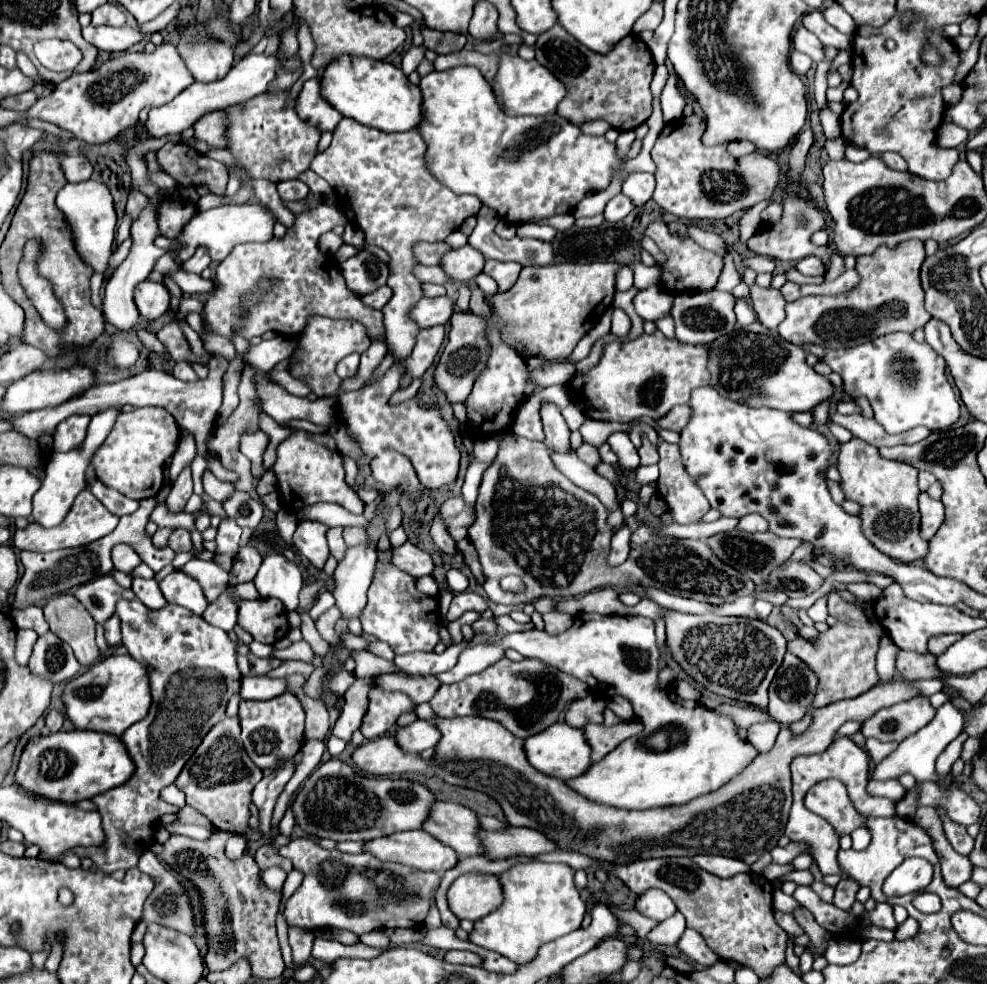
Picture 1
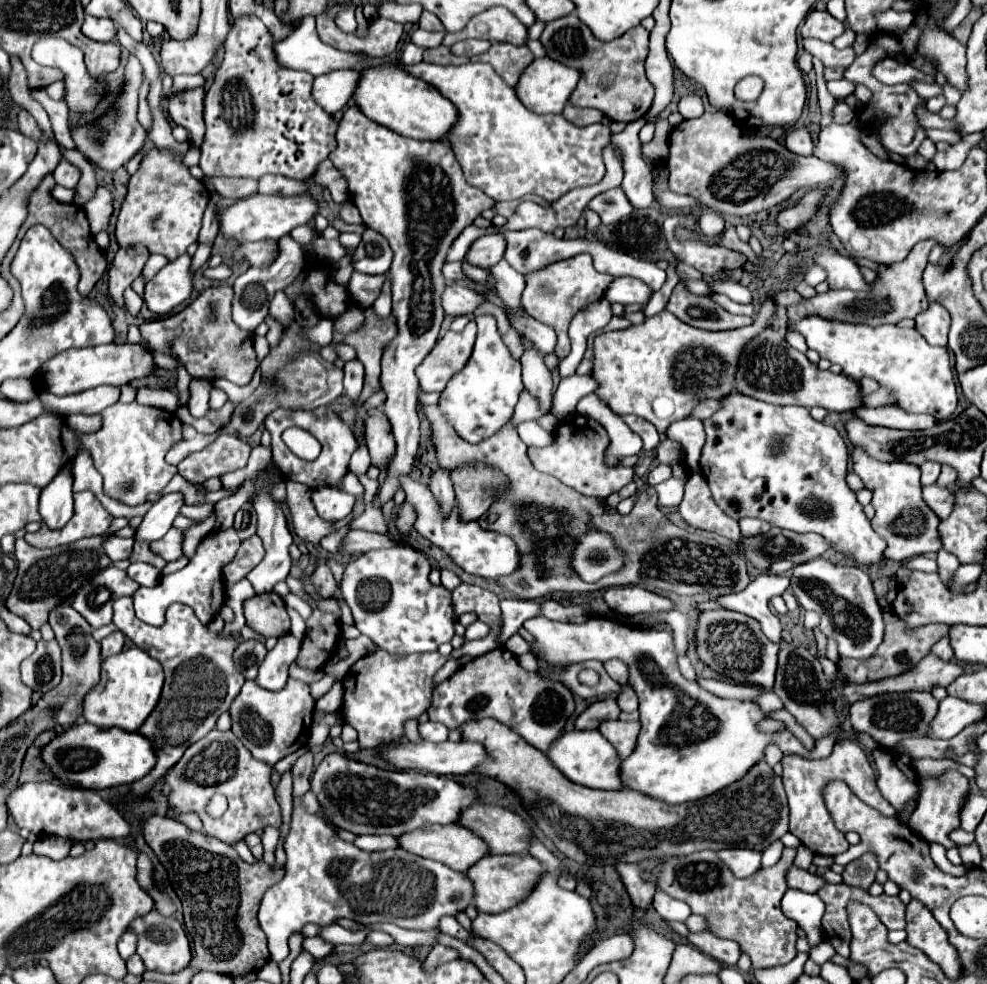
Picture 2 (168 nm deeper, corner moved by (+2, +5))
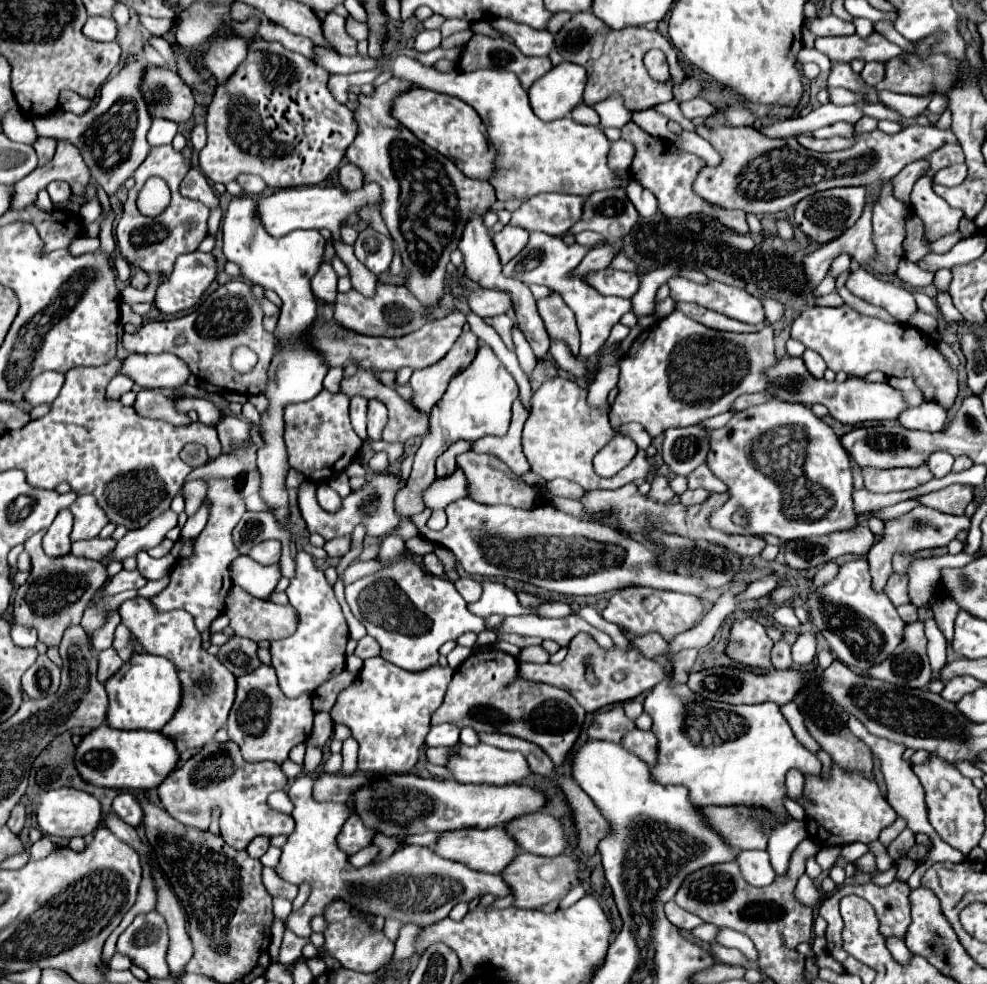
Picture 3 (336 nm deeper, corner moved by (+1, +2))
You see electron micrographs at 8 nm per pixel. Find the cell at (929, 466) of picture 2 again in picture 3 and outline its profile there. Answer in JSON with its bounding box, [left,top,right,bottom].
[928,452,954,478]

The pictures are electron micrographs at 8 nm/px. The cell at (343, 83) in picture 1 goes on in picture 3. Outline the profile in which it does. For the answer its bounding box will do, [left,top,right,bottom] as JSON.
[392,88,494,180]

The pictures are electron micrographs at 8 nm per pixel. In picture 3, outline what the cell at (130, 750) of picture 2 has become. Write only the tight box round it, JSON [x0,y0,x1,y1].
[74,724,178,790]

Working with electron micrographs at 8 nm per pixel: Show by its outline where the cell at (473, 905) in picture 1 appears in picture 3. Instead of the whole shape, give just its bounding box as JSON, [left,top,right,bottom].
[502,852,578,908]

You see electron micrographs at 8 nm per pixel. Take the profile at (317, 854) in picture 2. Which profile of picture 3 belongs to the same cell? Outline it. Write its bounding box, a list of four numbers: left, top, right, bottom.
[270,748,510,958]

